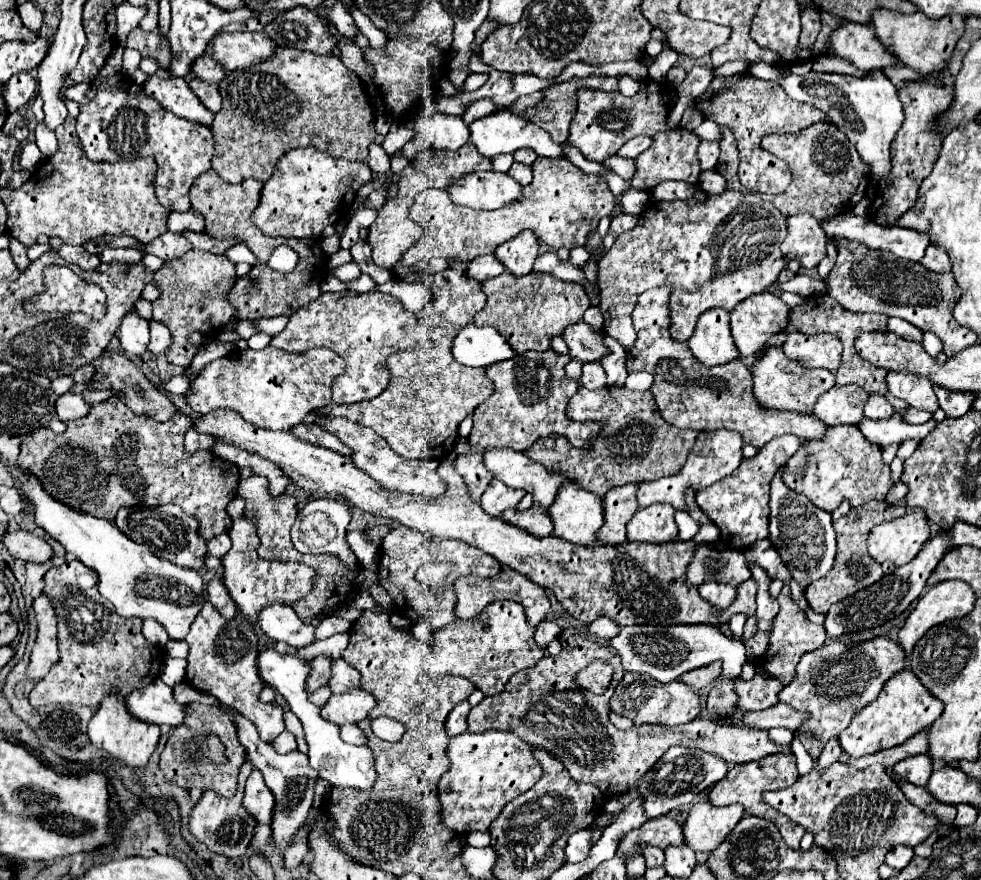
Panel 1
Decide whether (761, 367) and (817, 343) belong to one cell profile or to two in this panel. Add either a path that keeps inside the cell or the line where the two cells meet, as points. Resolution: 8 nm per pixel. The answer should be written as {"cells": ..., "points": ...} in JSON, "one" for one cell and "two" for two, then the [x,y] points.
{"cells":"two","points":[[780,346],[781,351],[790,360],[796,360],[802,366],[825,368],[835,373]]}

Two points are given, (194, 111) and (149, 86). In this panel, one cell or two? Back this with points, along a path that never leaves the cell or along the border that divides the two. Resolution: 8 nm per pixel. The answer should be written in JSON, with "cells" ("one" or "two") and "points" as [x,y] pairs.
{"cells":"one","points":[[174,107],[170,96]]}

